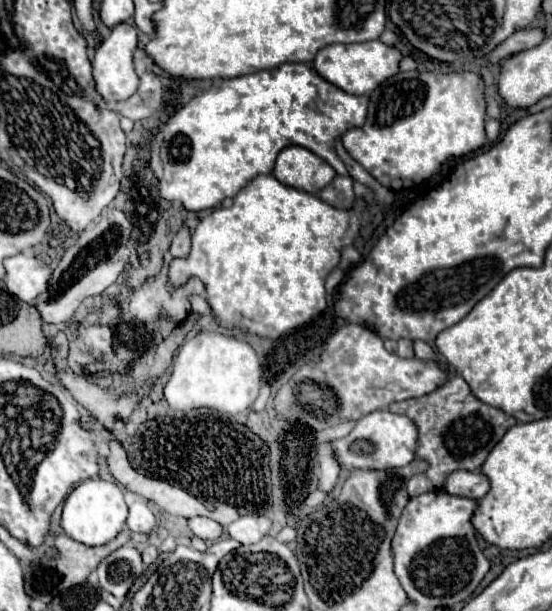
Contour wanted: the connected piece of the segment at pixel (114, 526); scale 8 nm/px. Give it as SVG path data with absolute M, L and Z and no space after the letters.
M85 480L67 496L61 526L73 540L83 542L87 546L101 546L113 540L123 530L125 520L127 520L127 504L119 484L107 480Z

